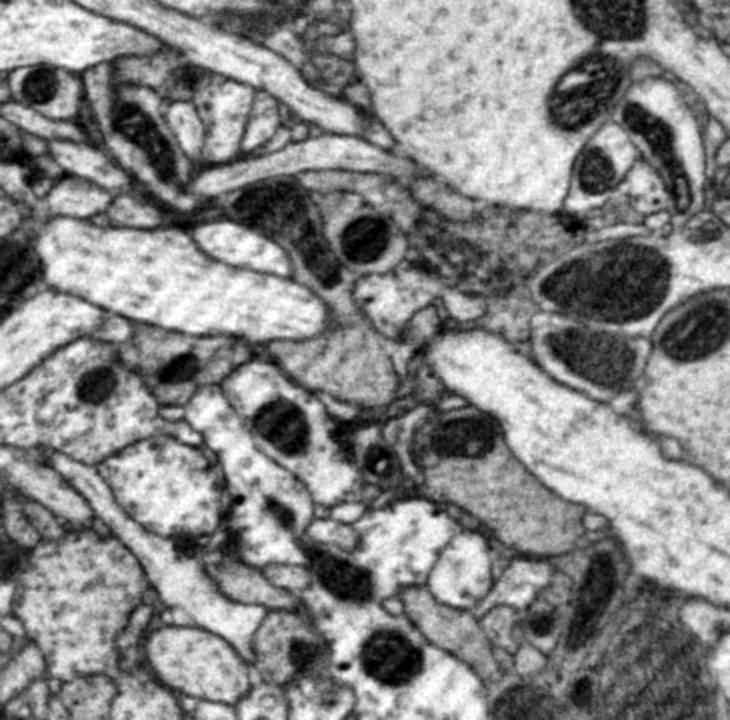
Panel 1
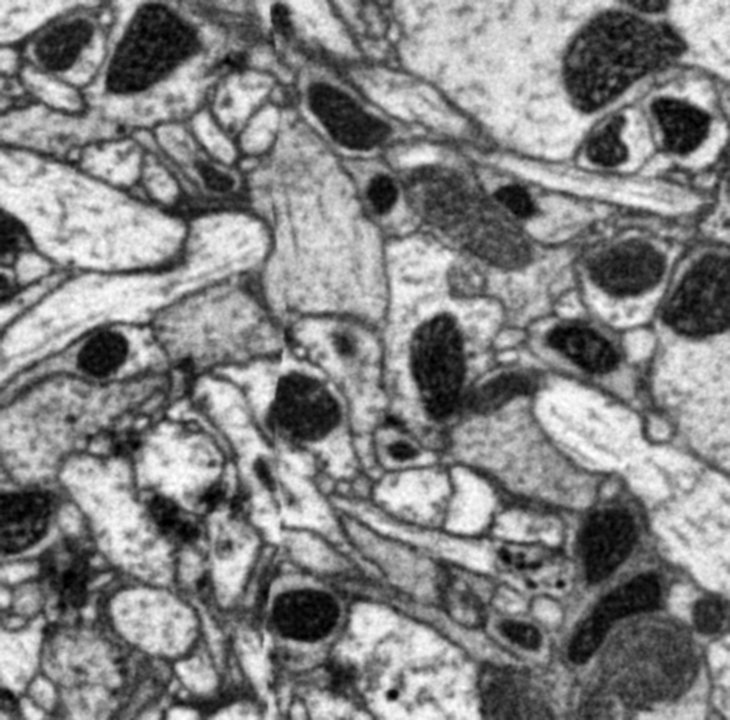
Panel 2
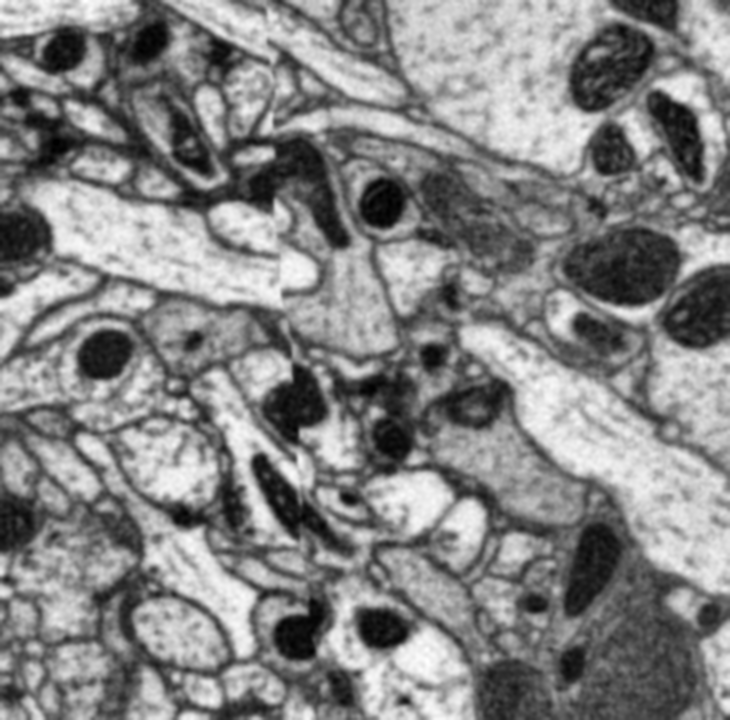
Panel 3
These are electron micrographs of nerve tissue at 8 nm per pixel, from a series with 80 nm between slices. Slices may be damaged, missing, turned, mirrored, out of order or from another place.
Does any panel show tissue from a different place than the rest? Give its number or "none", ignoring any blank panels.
none

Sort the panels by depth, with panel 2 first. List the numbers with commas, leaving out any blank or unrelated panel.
2, 3, 1

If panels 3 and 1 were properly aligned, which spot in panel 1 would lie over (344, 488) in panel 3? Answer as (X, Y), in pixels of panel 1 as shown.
(346, 523)

